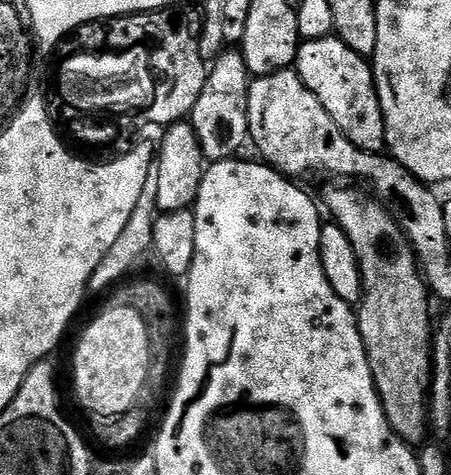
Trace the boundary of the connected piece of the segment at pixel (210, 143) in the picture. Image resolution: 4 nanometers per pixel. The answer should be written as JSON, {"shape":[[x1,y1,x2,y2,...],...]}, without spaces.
{"shape":[[225,50,209,67,206,86,202,86,202,94,198,94,198,102,194,102,194,110,190,117,194,134,198,134,198,146,202,146,205,161,231,160,239,153,236,151,244,143,249,143,249,83,250,73,244,61,243,51]]}

